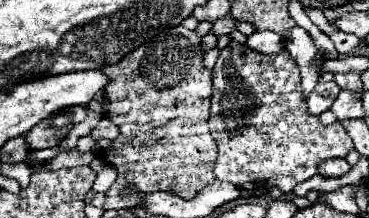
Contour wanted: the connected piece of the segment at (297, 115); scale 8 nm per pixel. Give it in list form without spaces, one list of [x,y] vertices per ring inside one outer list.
[[[235,41],[221,51],[213,67],[209,129],[219,149],[215,177],[257,193],[281,187],[289,195],[297,183],[317,175],[317,167],[321,161],[329,157],[345,157],[349,151],[353,151],[353,141],[349,141],[339,121],[333,125],[323,125],[319,117],[307,111],[307,101],[301,91],[299,69],[297,65],[293,65],[293,61],[289,61],[289,53],[285,49],[277,55],[263,55]]]

